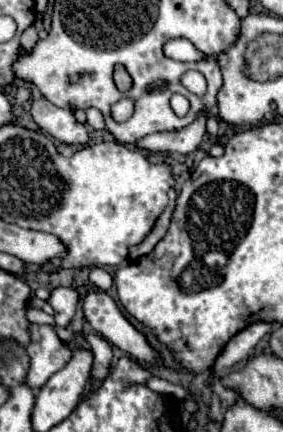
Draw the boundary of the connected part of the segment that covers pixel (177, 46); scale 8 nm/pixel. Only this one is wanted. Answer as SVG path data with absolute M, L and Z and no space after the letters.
M170 40L166 46L164 46L164 54L174 58L174 60L184 60L184 62L196 62L202 58L202 52L198 52L188 40Z

